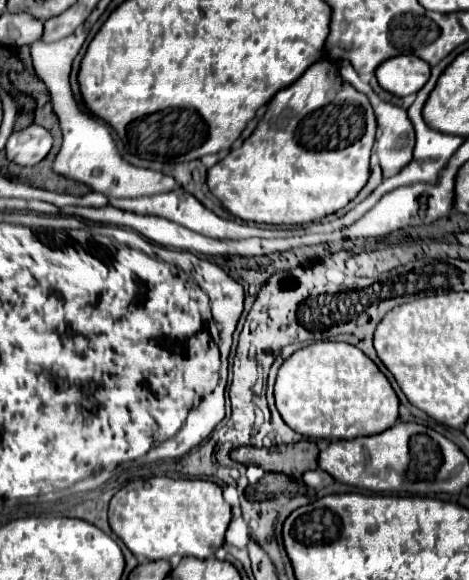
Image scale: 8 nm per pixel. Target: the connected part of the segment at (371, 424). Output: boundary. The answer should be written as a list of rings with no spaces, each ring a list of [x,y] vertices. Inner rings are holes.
[[[313,343],[295,351],[279,369],[275,401],[283,421],[311,439],[355,439],[395,425],[399,399],[389,379],[349,343]]]

